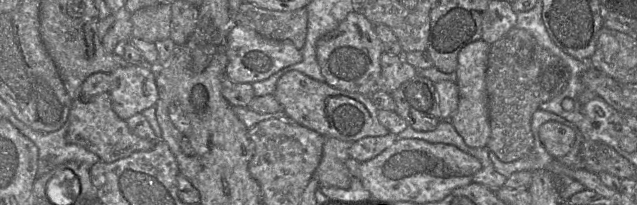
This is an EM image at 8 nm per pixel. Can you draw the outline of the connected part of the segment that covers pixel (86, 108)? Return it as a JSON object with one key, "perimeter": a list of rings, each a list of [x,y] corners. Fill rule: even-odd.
{"perimeter":[[[109,93],[81,96],[73,101],[68,116],[66,140],[86,148],[105,163],[115,162],[134,152],[151,150],[156,142],[141,138],[130,131],[127,122],[113,111]]]}

